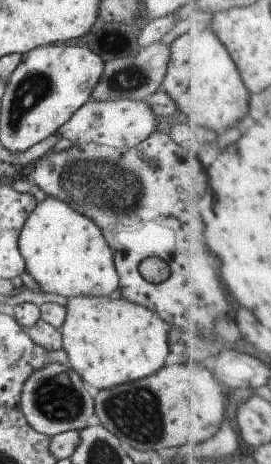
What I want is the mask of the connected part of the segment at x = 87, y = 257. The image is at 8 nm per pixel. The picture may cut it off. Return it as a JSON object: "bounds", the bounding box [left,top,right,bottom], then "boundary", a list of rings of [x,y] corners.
{"bounds":[18,196,119,296],"boundary":[[[46,196],[37,202],[27,216],[18,238],[19,250],[25,260],[26,271],[37,282],[41,292],[71,296],[112,296],[119,288],[119,275],[114,256],[101,228],[61,198]]]}

